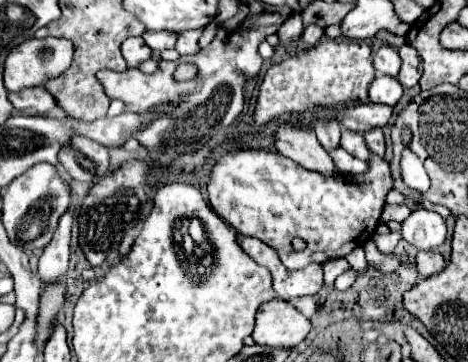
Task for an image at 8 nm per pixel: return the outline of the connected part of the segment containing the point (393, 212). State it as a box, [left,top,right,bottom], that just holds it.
[381,205,411,221]

